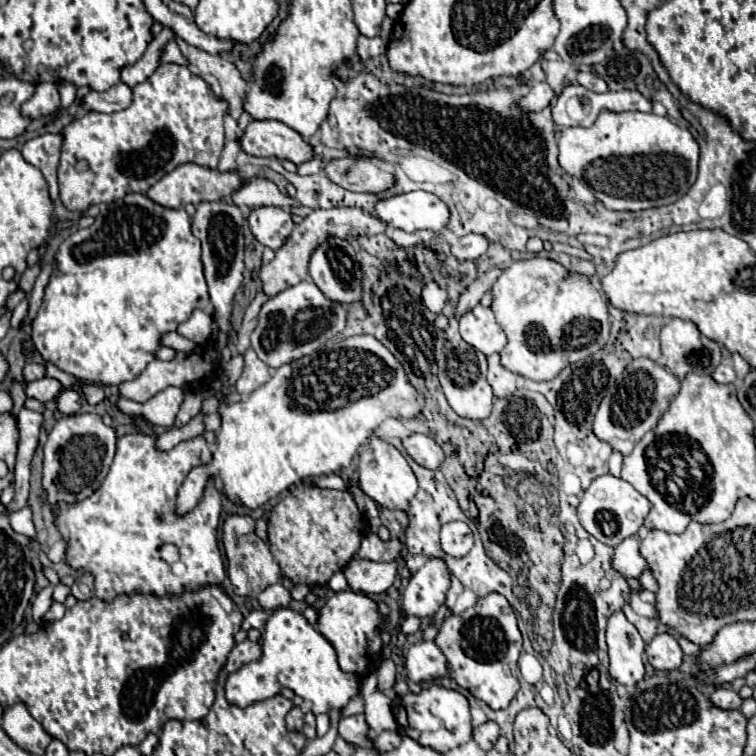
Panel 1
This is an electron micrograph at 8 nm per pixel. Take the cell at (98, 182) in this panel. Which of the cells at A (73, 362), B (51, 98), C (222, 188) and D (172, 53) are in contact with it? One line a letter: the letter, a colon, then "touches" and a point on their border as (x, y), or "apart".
A: touches (122, 196)
B: apart
C: touches (178, 166)
D: touches (174, 63)

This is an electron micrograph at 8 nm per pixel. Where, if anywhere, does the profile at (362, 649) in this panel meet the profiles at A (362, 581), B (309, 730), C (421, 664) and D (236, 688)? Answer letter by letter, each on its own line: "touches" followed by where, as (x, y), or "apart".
A: touches (359, 591)
B: apart
C: apart
D: touches (334, 653)

